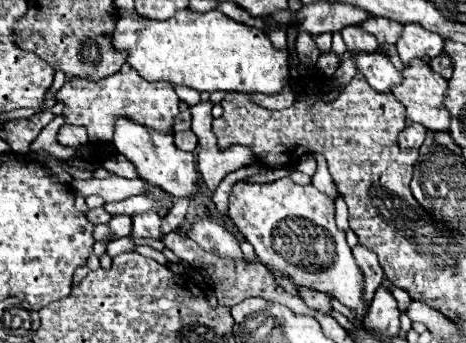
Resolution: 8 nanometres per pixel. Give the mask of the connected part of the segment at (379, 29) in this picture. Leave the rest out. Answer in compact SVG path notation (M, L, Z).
M369 18L367 22L363 22L359 26L363 30L367 30L367 32L371 32L377 38L379 44L385 44L385 42L395 44L399 40L399 36L403 34L403 26L397 24L395 20L383 20L383 18L375 20L375 18Z

